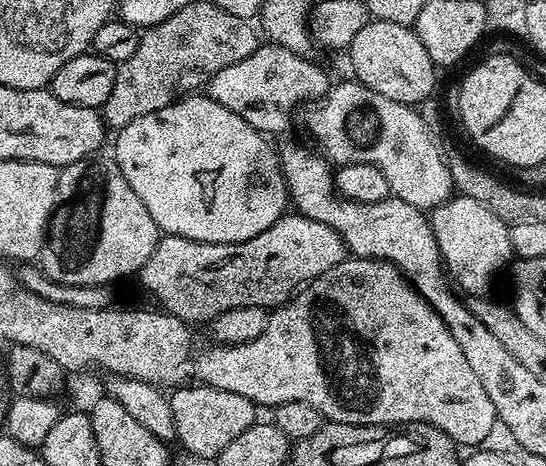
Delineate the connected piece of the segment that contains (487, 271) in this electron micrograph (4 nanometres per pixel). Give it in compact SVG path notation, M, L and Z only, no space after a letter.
M452 196L448 198L447 201L442 202L440 206L436 206L434 210L430 211L429 217L431 227L433 228L433 236L437 240L439 250L443 253L443 265L448 275L453 279L454 285L458 287L460 291L468 290L468 295L482 295L484 291L486 291L483 289L494 280L495 273L497 273L507 261L509 261L508 263L512 261L513 251L508 223L495 215L489 208L485 208L485 204L462 196Z

